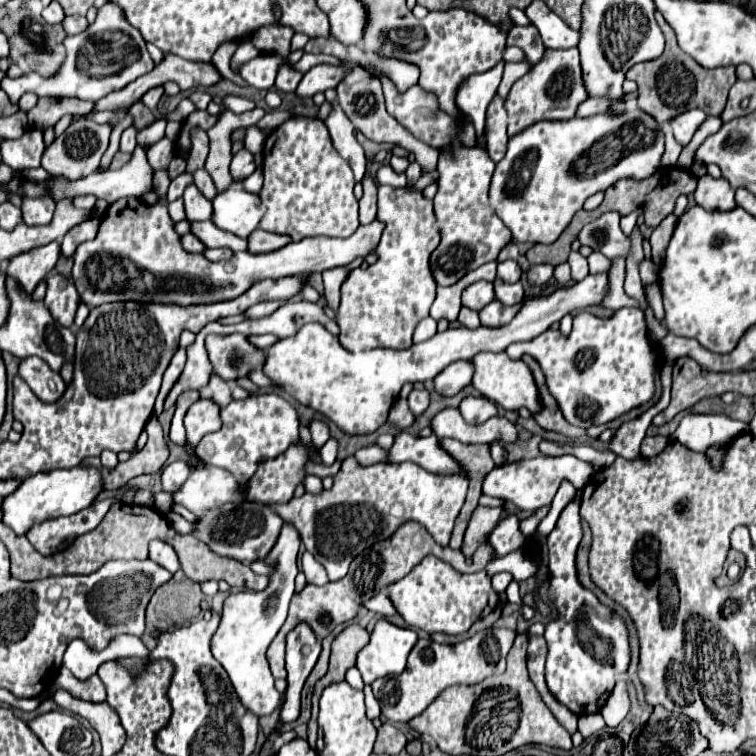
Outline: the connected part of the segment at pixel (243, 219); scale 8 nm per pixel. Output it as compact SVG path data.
M231 186L225 192L217 192L211 200L213 224L219 230L233 232L239 238L247 238L259 224L265 208L257 194L245 192L239 186Z

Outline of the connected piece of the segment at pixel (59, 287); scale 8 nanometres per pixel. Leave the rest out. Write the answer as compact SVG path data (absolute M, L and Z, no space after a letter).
M51 272L47 276L47 294L45 294L45 306L51 312L53 320L57 320L61 326L69 328L73 324L77 306L79 306L79 294L67 278L63 278L57 272Z

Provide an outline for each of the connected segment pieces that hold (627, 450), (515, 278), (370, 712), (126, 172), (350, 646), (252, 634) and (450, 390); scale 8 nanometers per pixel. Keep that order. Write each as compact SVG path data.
M661 362L661 386L663 386L663 394L661 394L659 402L655 402L639 418L635 418L631 422L623 422L619 426L613 440L609 442L611 452L615 452L617 456L623 456L627 460L639 458L641 440L645 438L645 432L651 424L651 418L655 414L659 414L661 410L665 410L669 404L669 362Z
M505 260L497 266L497 276L505 278L505 282L519 282L521 278L521 268L515 260Z
M365 686L363 688L363 694L365 694L365 706L367 706L367 718L373 720L373 718L379 718L379 702L373 698L373 692L371 692L371 686Z
M135 148L131 154L131 160L121 166L119 170L107 170L101 174L91 174L87 178L81 178L77 182L65 182L65 178L55 178L55 180L47 180L49 182L49 190L53 190L53 198L75 198L79 194L95 194L97 198L105 200L107 204L113 204L121 198L141 198L143 194L153 190L153 170L147 162L145 150L143 148Z
M351 624L343 628L333 644L331 644L331 662L329 662L329 672L315 684L313 688L313 698L311 698L311 720L307 724L307 742L311 748L315 748L315 738L317 738L317 710L319 710L319 696L329 684L343 682L345 672L355 666L355 656L361 646L369 642L369 632L361 628L359 624Z
M283 522L283 528L279 532L275 546L263 560L267 566L273 568L273 572L267 576L269 578L267 588L261 592L255 592L255 590L231 592L223 602L221 624L211 638L211 654L215 656L217 662L221 662L221 666L229 674L229 680L239 700L243 702L243 706L249 710L255 710L257 716L271 714L281 702L281 694L273 686L273 676L271 676L265 652L287 618L289 600L295 592L293 580L299 572L297 570L299 546L301 546L301 538L297 528L291 522Z
M467 360L453 362L433 378L433 386L441 396L455 396L469 384L471 376L473 376L473 366L469 366Z

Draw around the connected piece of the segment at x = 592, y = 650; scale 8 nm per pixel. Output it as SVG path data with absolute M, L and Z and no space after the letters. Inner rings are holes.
M577 492L575 502L565 506L565 510L561 512L553 532L547 536L547 544L549 544L549 564L547 564L547 568L549 568L549 588L547 588L547 594L549 594L549 602L555 606L559 616L549 620L549 624L545 626L545 634L543 634L547 644L549 644L547 666L545 666L547 686L549 686L551 694L577 716L599 712L601 706L605 704L605 700L609 698L611 690L615 688L617 676L627 672L629 662L631 662L629 632L627 632L625 620L617 612L613 612L611 608L603 606L591 590L581 586L581 582L577 578L575 554L577 554L577 546L579 546L581 536L583 536L581 518L579 518L579 498L581 498L581 492Z

